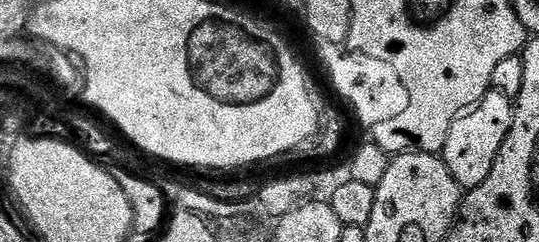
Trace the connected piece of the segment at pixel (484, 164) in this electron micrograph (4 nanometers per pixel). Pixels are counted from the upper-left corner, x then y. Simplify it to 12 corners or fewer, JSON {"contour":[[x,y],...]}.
{"contour":[[491,89],[453,120],[443,158],[483,185],[511,133],[514,100]]}

